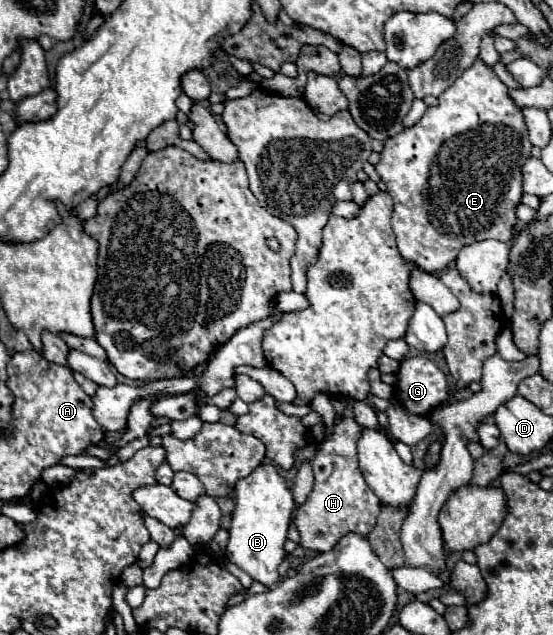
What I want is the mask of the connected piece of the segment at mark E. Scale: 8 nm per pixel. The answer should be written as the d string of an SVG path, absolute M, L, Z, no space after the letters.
M476 60L448 90L440 94L440 104L428 108L424 116L402 134L388 138L376 164L376 172L392 194L392 230L396 234L400 256L416 270L444 270L456 260L458 250L482 238L496 238L502 242L512 240L512 226L518 222L514 216L522 196L520 168L530 156L528 130L522 122L520 108L508 98L508 86L498 76Z

